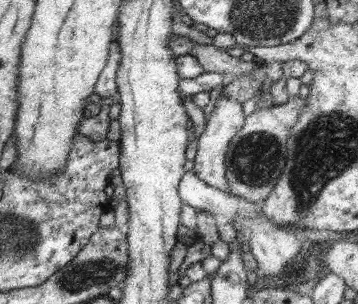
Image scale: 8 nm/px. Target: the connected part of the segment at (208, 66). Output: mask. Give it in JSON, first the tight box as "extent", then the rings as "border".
{"extent":[191,43,260,86],"border":[[[196,43],[191,56],[196,57],[205,72],[223,75],[223,86],[231,84],[233,80],[245,75],[253,75],[260,65],[259,61],[244,62],[239,58],[233,58],[227,50],[214,45],[201,45]]]}

